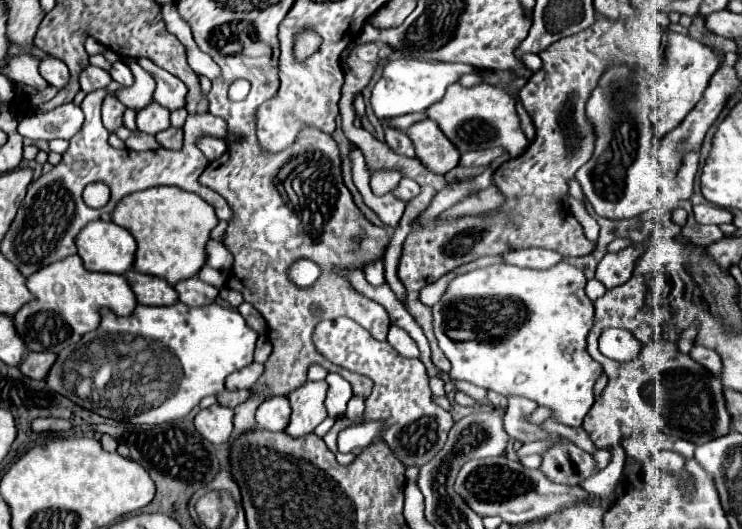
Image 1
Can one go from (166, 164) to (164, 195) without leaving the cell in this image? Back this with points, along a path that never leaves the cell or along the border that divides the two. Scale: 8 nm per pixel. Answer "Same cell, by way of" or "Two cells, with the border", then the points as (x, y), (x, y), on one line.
Two cells, with the border (125, 197), (126, 195), (133, 194), (133, 192), (167, 185), (182, 188), (187, 190), (187, 192), (194, 192), (204, 200)

